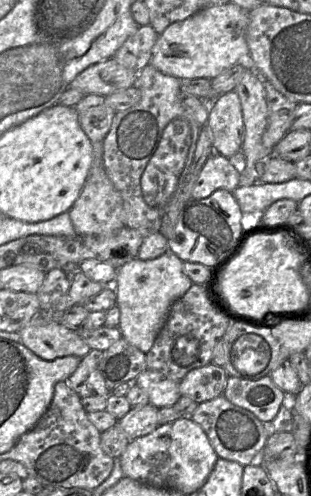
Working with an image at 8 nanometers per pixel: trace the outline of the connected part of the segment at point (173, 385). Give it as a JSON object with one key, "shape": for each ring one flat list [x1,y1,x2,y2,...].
{"shape":[[146,369,133,383,146,392,149,403,156,408,173,406,181,397,179,381,157,370]]}

